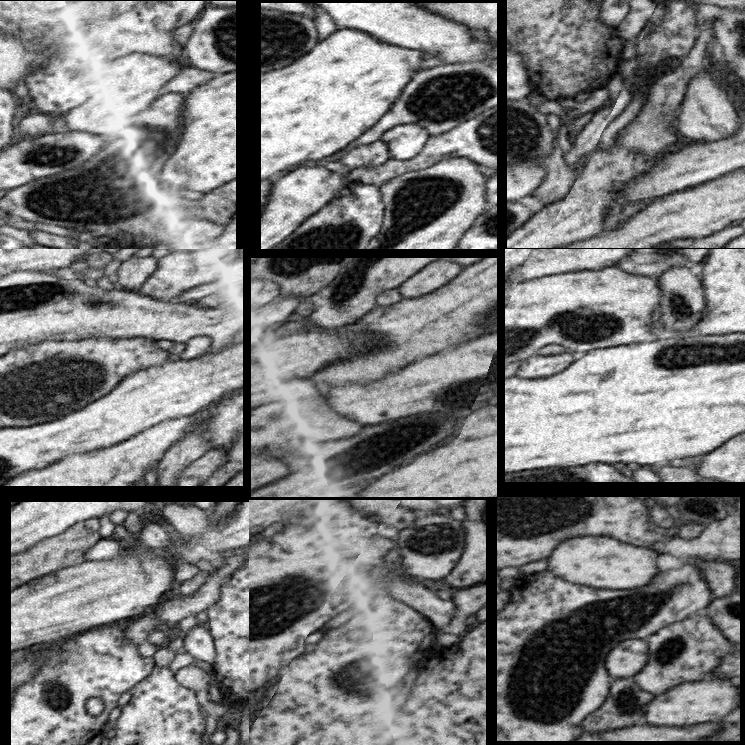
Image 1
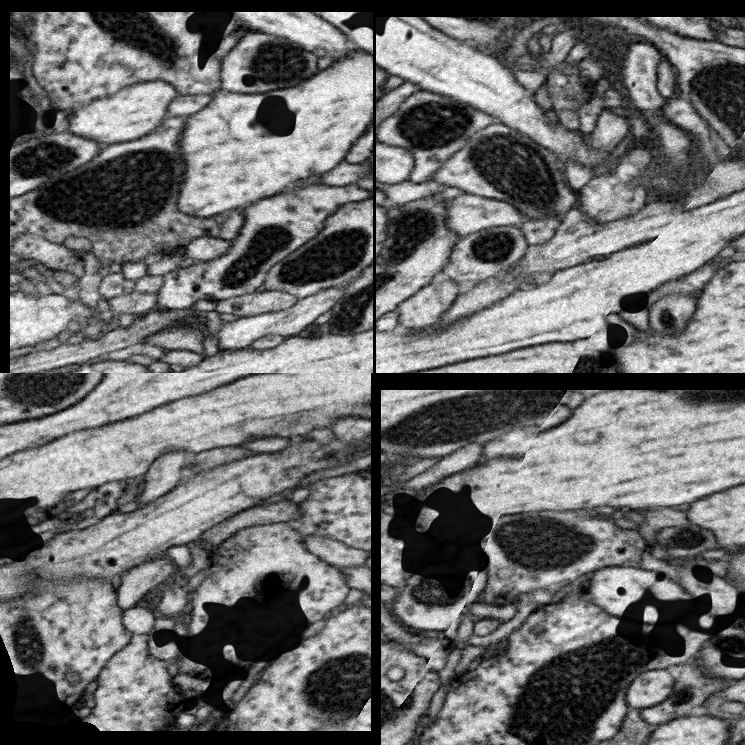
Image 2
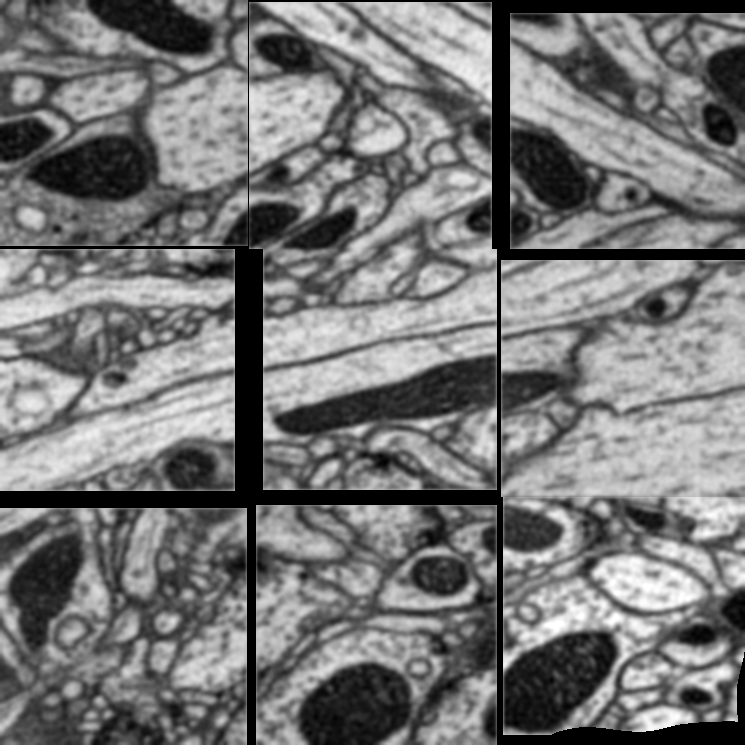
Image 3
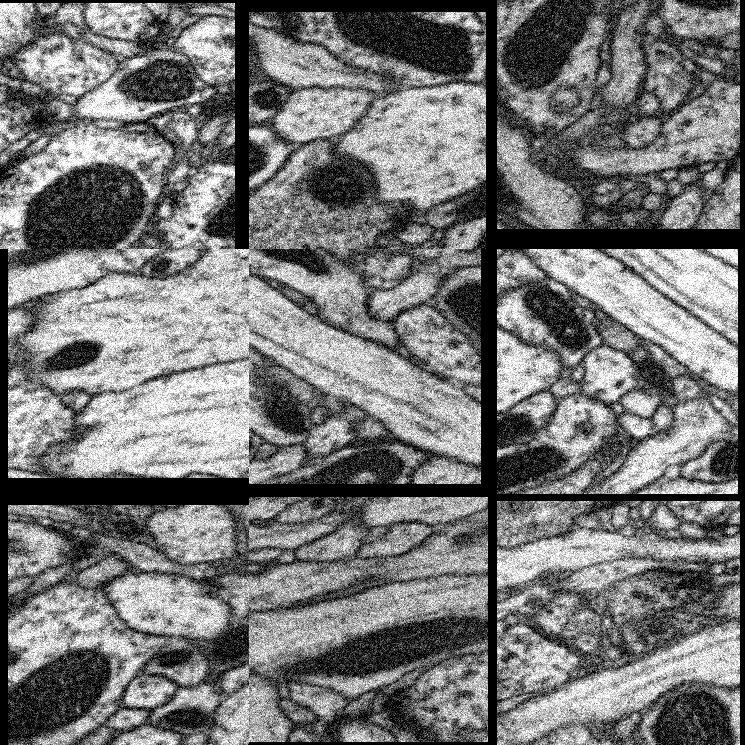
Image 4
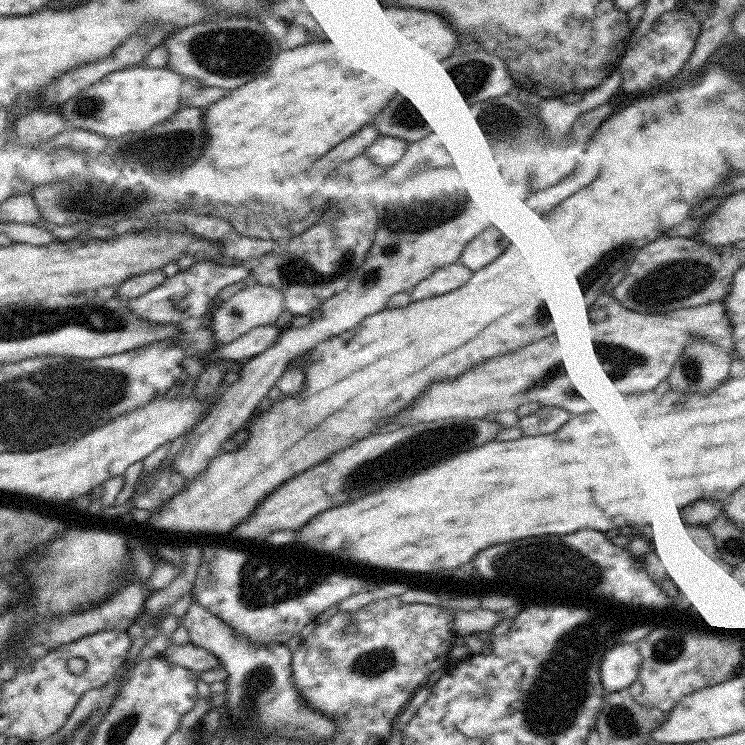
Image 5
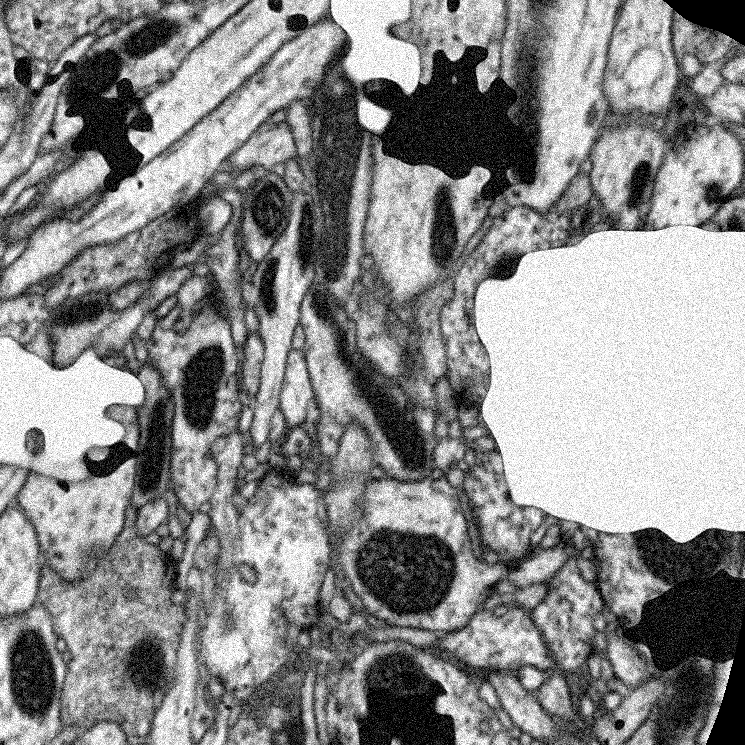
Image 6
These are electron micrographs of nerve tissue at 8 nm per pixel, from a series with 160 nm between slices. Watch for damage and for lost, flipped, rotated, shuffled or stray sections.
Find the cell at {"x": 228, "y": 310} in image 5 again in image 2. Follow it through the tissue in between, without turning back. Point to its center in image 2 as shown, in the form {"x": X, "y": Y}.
{"x": 258, "y": 303}

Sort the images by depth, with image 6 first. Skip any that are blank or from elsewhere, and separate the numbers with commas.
6, 4, 3, 2, 1, 5

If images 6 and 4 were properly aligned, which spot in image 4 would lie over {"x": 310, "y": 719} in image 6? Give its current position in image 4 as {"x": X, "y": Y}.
{"x": 518, "y": 693}

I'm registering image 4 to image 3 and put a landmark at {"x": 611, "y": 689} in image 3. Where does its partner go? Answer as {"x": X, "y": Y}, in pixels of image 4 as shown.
{"x": 116, "y": 707}

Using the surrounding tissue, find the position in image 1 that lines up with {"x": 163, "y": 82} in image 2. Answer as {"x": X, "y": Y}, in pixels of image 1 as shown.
{"x": 136, "y": 61}

